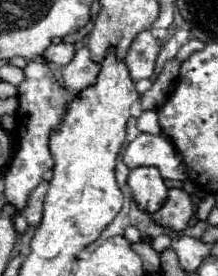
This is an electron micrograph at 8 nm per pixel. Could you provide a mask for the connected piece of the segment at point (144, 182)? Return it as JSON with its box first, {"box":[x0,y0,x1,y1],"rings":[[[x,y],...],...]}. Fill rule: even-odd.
{"box":[129,167,167,213],"rings":[[[137,167],[129,173],[129,187],[141,211],[155,213],[167,201],[167,187],[155,167]]]}

